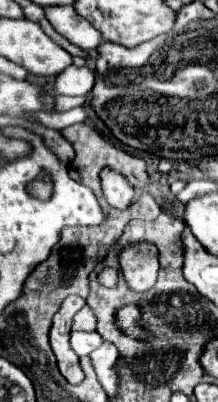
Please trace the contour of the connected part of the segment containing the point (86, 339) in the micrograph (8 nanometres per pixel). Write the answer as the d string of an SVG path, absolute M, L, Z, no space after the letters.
M71 331L71 347L73 351L83 357L83 355L89 355L91 351L95 351L99 345L103 343L101 335L97 331L93 333L85 333L85 331Z

